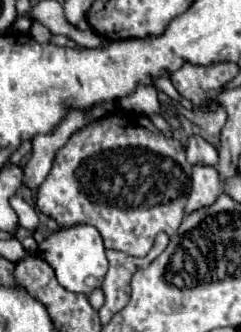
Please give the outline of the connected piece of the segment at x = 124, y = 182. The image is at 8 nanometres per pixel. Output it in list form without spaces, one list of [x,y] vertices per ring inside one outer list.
[[[109,114],[103,116],[101,120],[97,120],[97,122],[89,124],[89,126],[85,126],[85,128],[77,130],[77,132],[69,138],[69,142],[67,142],[63,148],[57,150],[55,160],[53,160],[53,168],[51,168],[49,176],[45,178],[45,182],[39,186],[39,192],[37,192],[37,208],[39,208],[43,214],[55,218],[59,226],[81,224],[81,222],[93,224],[93,226],[101,232],[103,242],[105,242],[105,248],[121,250],[121,252],[127,252],[127,254],[131,254],[131,256],[145,256],[145,254],[149,252],[149,248],[151,248],[155,236],[157,236],[159,232],[167,232],[169,236],[177,232],[177,228],[179,228],[179,224],[181,224],[181,220],[183,220],[183,216],[185,216],[183,206],[185,206],[185,202],[187,202],[189,188],[191,188],[191,168],[193,168],[193,166],[191,166],[191,164],[187,162],[187,158],[185,158],[185,146],[183,146],[179,140],[175,140],[175,138],[169,138],[169,140],[167,140],[163,134],[153,134],[153,132],[149,132],[147,128],[140,126],[136,120],[127,116],[122,117]]]

